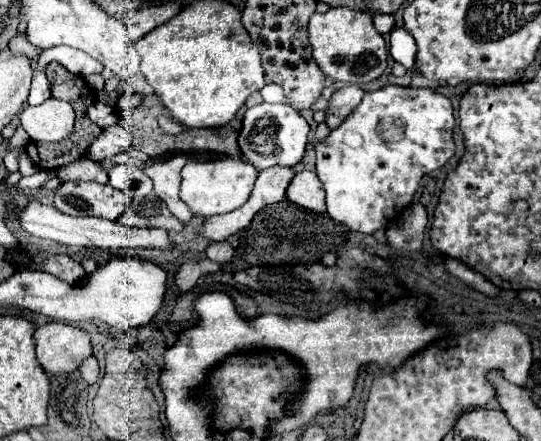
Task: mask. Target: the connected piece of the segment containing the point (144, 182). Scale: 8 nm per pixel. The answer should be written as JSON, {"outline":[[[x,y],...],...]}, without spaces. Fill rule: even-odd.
{"outline":[[[115,164],[109,170],[109,184],[127,196],[147,196],[153,190],[151,180],[135,164]]]}

